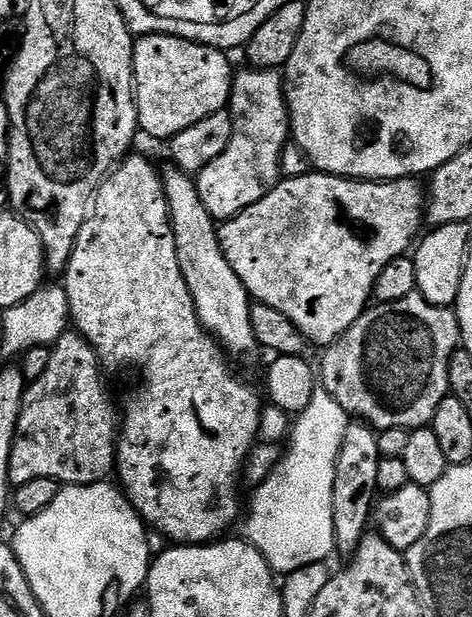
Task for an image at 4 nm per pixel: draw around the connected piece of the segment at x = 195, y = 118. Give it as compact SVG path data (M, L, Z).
M143 34L134 43L134 103L138 105L141 133L169 140L185 129L200 124L210 114L225 111L230 100L232 69L225 53L174 34Z

